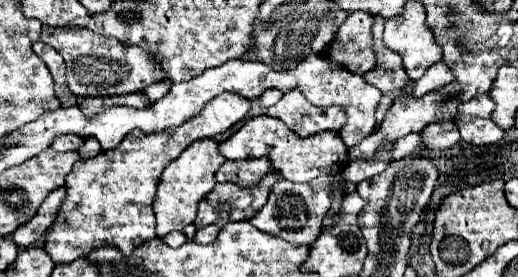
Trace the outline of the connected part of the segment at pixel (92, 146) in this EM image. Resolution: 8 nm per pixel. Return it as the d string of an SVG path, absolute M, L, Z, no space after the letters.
M86 138L86 142L82 144L82 148L78 150L78 156L80 158L94 158L94 156L98 156L100 154L100 144L98 144L98 140L94 140L94 138Z

